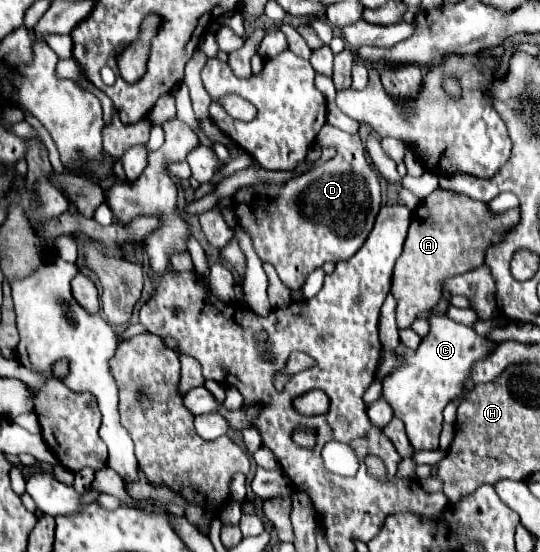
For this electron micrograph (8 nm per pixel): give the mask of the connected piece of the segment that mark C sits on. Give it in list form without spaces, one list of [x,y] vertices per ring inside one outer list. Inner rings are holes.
[[[431,315],[428,320],[430,330],[418,350],[402,356],[398,368],[382,378],[382,398],[392,406],[394,416],[404,422],[414,450],[438,450],[444,406],[462,396],[470,368],[496,348],[496,342],[478,336],[471,327],[456,323],[446,315]]]

